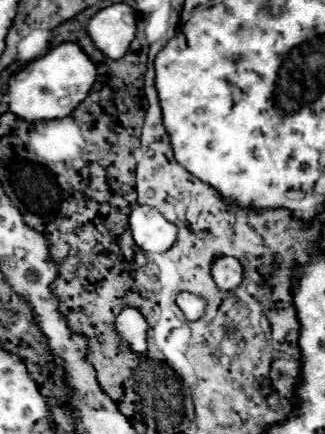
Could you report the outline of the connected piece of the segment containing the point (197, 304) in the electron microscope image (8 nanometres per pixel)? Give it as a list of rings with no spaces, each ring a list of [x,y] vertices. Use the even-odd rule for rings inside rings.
[[[179,293],[176,304],[178,304],[178,308],[182,310],[189,321],[196,321],[205,314],[205,301],[192,293]]]

